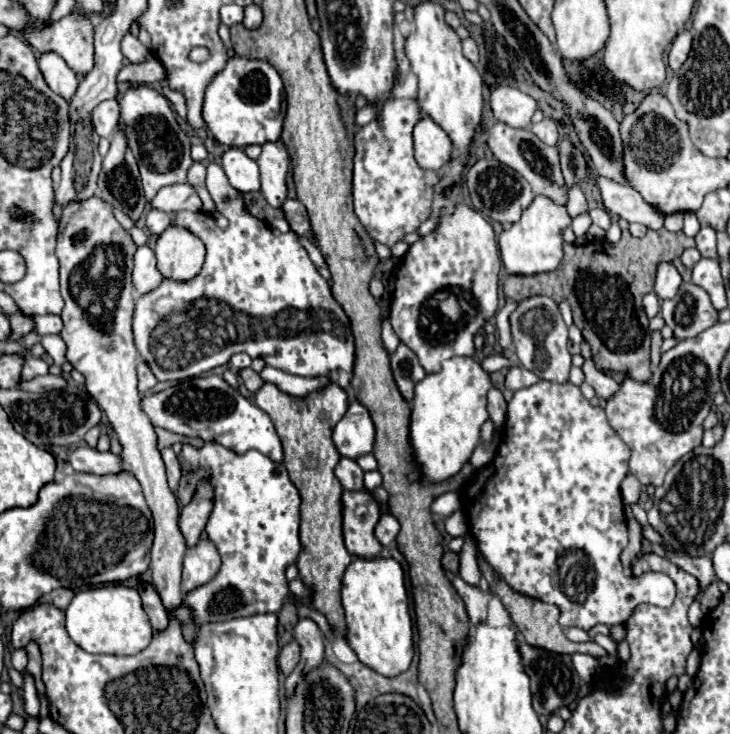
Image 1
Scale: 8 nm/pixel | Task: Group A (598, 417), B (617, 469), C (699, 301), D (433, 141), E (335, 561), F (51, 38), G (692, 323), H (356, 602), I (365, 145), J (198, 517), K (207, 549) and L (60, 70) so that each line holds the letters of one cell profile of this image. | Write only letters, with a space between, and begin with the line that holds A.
A B
C G
D
E
F
H
I
J
K
L

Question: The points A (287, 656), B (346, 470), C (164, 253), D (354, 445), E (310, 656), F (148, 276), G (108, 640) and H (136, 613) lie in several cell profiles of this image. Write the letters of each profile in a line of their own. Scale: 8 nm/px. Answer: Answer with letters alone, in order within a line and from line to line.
A
B
C
D
E
F
G H

